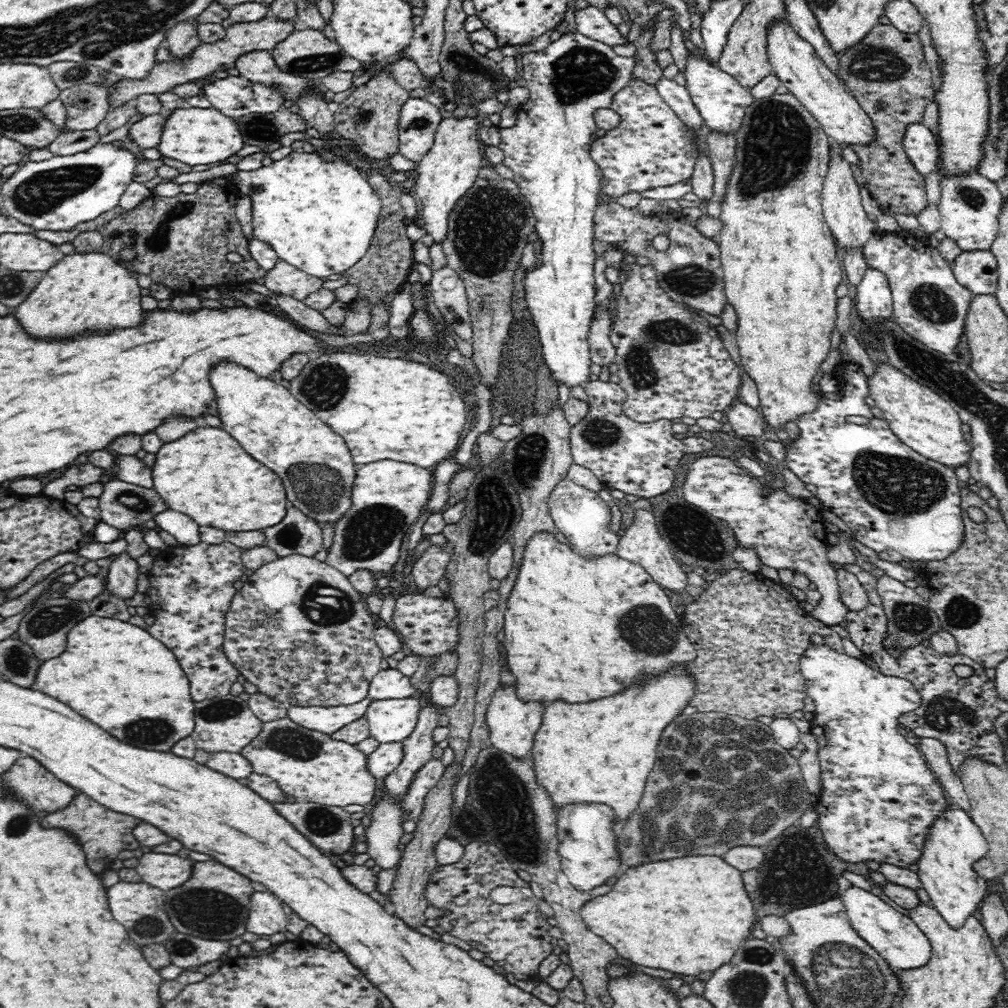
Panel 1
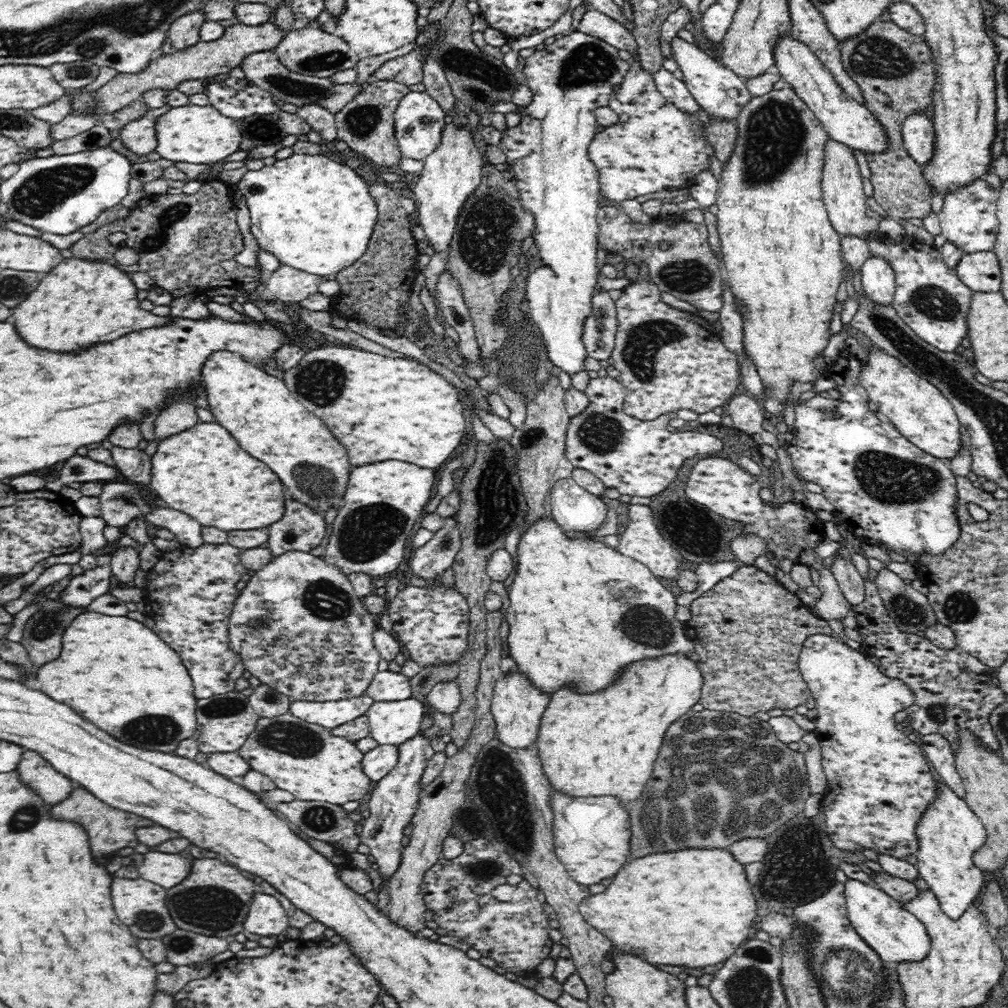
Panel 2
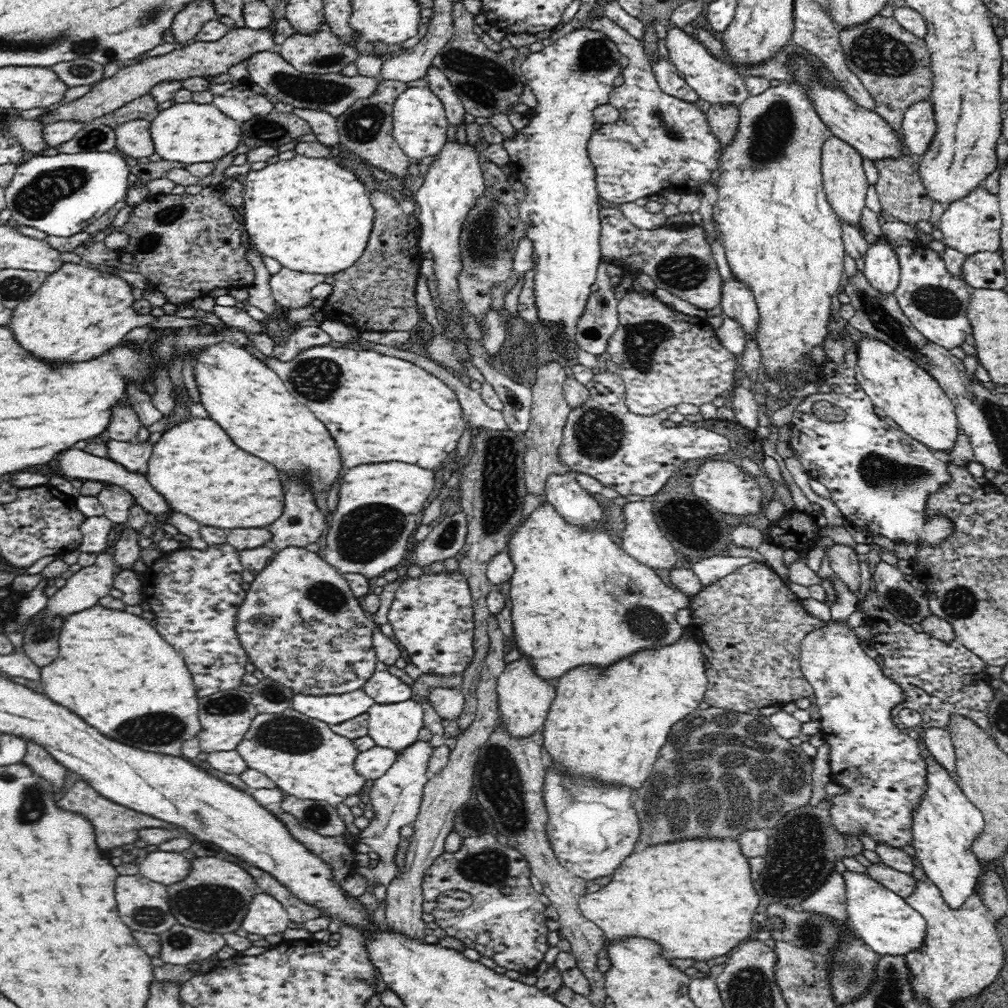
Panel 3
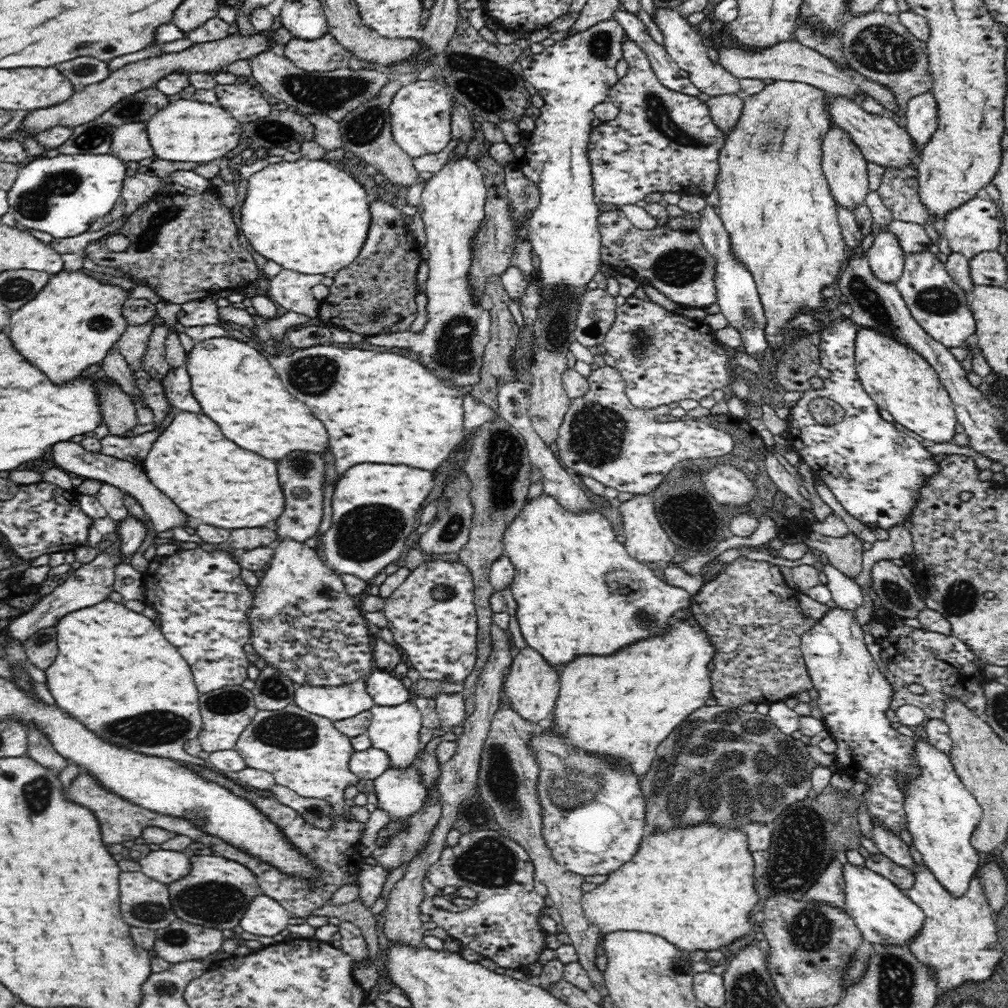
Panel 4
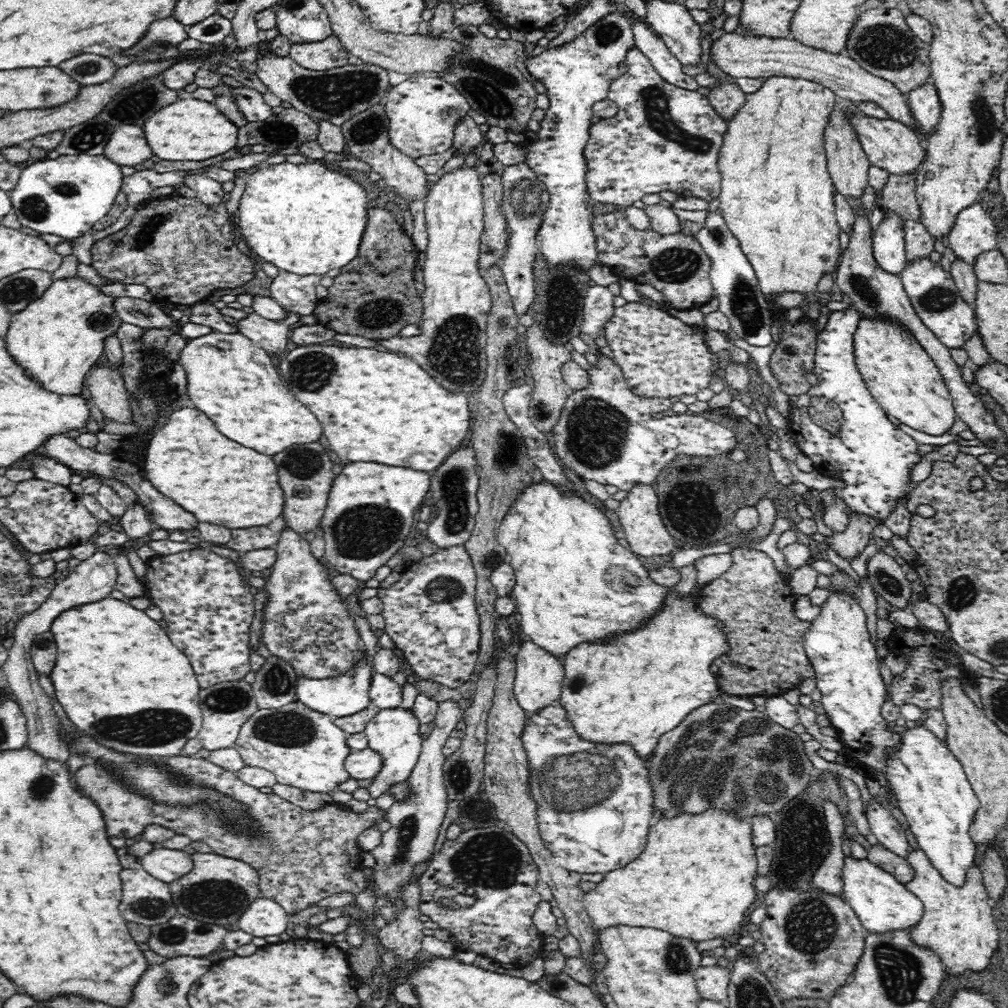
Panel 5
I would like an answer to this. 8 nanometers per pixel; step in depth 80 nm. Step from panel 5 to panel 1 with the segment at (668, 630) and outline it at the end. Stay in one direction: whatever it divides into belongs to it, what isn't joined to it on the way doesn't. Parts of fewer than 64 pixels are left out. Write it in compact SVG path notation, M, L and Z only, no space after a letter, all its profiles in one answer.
M684 664L670 669L657 679L648 681L643 687L634 685L618 694L588 702L567 704L554 702L544 706L543 722L535 735L530 757L533 761L536 783L552 799L554 812L573 804L600 803L612 807L612 826L617 829L638 808L644 786L653 770L661 735L666 726L681 714L694 696L694 681L684 671Z

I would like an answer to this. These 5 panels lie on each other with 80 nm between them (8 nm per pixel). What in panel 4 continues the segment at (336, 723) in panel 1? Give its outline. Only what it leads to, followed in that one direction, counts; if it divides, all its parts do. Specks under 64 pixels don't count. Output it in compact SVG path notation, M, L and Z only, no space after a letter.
M364 679L353 682L351 685L333 687L310 687L310 685L299 686L295 692L294 704L296 707L300 707L301 710L326 718L333 724L338 721L354 718L354 716L358 716L358 714L369 711L375 706L373 698L366 690L366 681Z

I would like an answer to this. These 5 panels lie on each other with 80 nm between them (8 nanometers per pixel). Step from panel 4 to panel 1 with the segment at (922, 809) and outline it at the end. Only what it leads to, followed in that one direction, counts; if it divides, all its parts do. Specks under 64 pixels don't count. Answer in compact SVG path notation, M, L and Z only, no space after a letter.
M956 805L948 807L929 832L926 848L917 862L917 875L934 909L948 926L958 930L972 915L978 915L978 908L985 899L986 880L978 876L975 864L987 855L989 845L970 815Z

